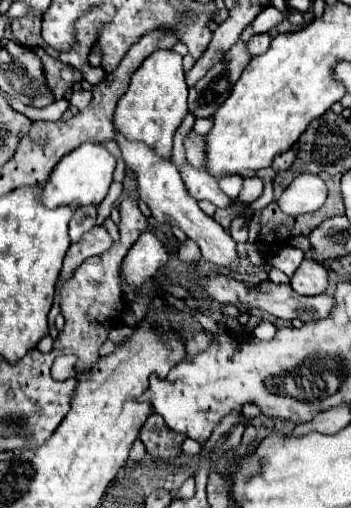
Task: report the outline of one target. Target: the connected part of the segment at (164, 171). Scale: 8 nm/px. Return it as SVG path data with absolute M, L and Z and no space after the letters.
M116 131L116 143L122 151L122 159L126 163L126 169L136 177L138 181L138 195L140 199L150 207L152 217L158 223L168 223L174 225L178 229L182 229L190 239L194 239L200 245L202 257L214 265L234 265L238 261L236 255L236 243L232 241L232 237L222 229L222 225L218 225L212 217L208 217L200 207L198 201L188 193L188 189L184 187L184 181L178 173L178 169L174 167L172 161L168 159L160 159L152 147L148 147L142 141L130 141L126 139L120 131Z

